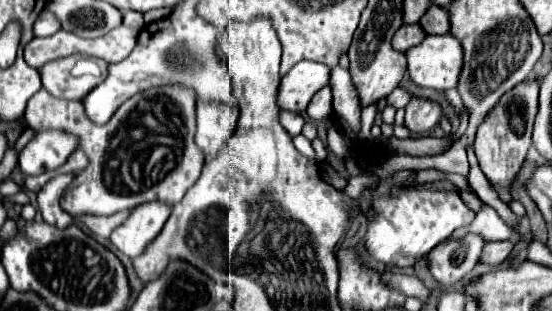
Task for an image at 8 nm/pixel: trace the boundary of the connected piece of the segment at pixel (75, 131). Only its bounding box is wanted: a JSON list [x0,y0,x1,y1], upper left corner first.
[25,84,205,216]

